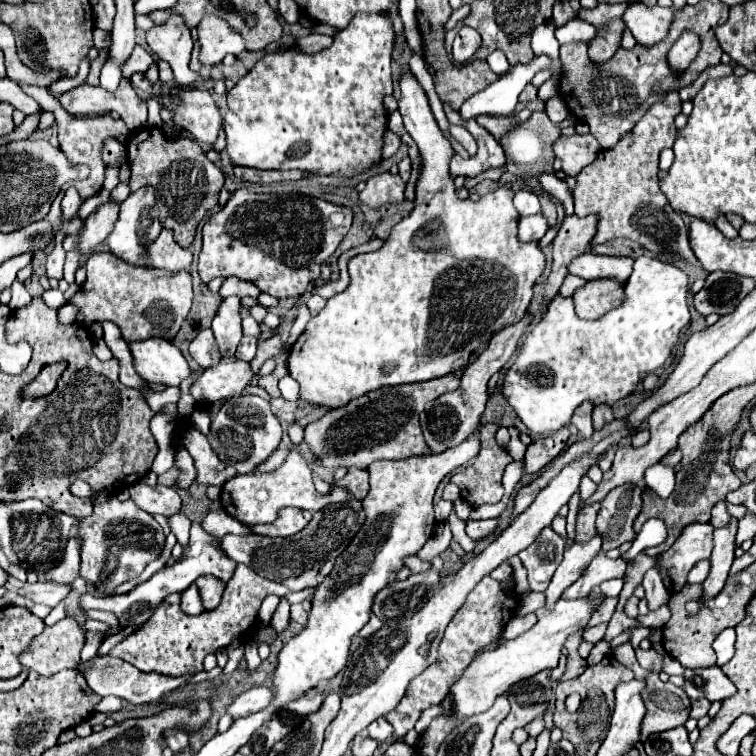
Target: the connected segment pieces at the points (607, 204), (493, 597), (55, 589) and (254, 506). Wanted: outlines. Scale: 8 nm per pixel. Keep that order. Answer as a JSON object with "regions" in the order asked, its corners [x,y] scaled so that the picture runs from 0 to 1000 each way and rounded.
{"regions":[[[[897,122],[870,132],[833,177],[820,183],[810,198],[794,198],[788,212],[762,233],[759,280],[765,286],[791,283],[791,310],[783,323],[807,315],[833,315],[865,336],[897,341],[910,352],[929,354],[913,328],[913,310],[899,283],[894,283],[870,249],[870,204],[886,196],[894,180],[892,153],[899,151]]],[[[640,762],[632,770],[630,780],[624,780],[624,786],[619,788],[619,796],[614,796],[614,807],[608,807],[608,812],[603,812],[603,817],[598,817],[598,823],[593,825],[593,833],[587,836],[587,844],[582,849],[579,873],[571,881],[566,881],[556,894],[550,894],[548,902],[542,902],[526,934],[508,947],[521,960],[524,974],[534,974],[540,966],[545,966],[558,939],[563,939],[566,934],[577,934],[587,926],[587,921],[598,910],[598,902],[603,902],[603,897],[608,897],[608,892],[622,881],[627,865],[643,852],[648,852],[656,841],[661,841],[667,825],[680,815],[683,799],[683,788],[661,780],[659,770],[648,762]]],[[[16,765],[13,780],[40,791],[48,799],[61,799],[61,802],[71,804],[74,799],[79,799],[93,786],[95,775],[93,772],[69,772],[69,770],[61,770],[61,767],[50,767],[48,772],[37,772],[37,770],[29,772],[26,767]]],[[[384,598],[378,611],[370,619],[365,619],[362,624],[352,624],[352,627],[317,627],[317,630],[304,632],[294,643],[294,653],[291,653],[294,672],[307,685],[312,685],[315,690],[328,693],[328,696],[360,693],[368,685],[368,677],[373,672],[381,672],[381,669],[397,672],[397,675],[421,677],[431,667],[452,664],[452,661],[458,661],[458,648],[455,646],[439,646],[429,656],[418,651],[410,619],[407,619],[405,608],[397,603],[397,598]]]]}

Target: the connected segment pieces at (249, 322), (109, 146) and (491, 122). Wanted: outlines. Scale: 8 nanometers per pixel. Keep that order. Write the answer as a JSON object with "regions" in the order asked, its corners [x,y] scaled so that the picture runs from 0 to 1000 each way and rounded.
{"regions":[[[[323,418],[320,421],[320,437],[323,437],[323,444],[344,444],[344,429],[333,421],[333,418]]],[[[143,183],[138,188],[138,214],[143,220],[153,220],[153,217],[159,217],[161,206],[164,206],[164,190],[159,190],[151,183]]],[[[635,153],[635,156],[630,156],[630,161],[638,167],[638,169],[643,169],[656,185],[661,185],[661,180],[667,180],[672,172],[677,172],[683,164],[685,164],[685,159],[683,159],[683,153]]]]}

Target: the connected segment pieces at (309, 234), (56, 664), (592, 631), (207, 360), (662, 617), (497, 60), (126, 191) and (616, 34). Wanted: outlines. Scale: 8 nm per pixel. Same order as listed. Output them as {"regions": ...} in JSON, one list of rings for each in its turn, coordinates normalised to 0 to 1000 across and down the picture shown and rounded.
{"regions":[[[[317,249],[307,257],[302,270],[291,280],[280,283],[270,296],[270,325],[262,344],[262,362],[272,376],[286,365],[315,365],[333,373],[339,381],[344,381],[344,386],[360,389],[365,394],[394,394],[410,373],[423,368],[429,344],[434,344],[444,333],[463,299],[463,272],[439,270],[399,257],[339,257]]],[[[85,817],[69,831],[61,831],[42,854],[26,865],[29,881],[48,886],[56,894],[77,892],[85,884],[101,886],[111,854],[108,833],[95,817]]],[[[791,825],[791,828],[786,828],[786,831],[778,831],[778,833],[772,836],[772,847],[775,847],[775,849],[788,852],[791,847],[796,847],[796,844],[799,844],[802,831],[804,831],[804,825]]],[[[267,437],[254,452],[251,452],[251,471],[270,487],[278,487],[278,484],[286,484],[291,479],[291,466],[288,466],[288,458],[283,452],[283,444],[280,444],[280,437]]],[[[878,799],[878,802],[873,802],[870,807],[860,807],[854,815],[844,815],[841,820],[844,820],[849,828],[857,828],[857,831],[876,831],[876,828],[884,823],[886,815],[889,815],[889,810],[886,810],[884,799]]],[[[661,66],[651,69],[651,71],[643,77],[643,82],[648,85],[648,93],[651,93],[651,95],[656,95],[656,98],[667,98],[667,95],[675,90],[675,85],[672,85],[669,74],[667,74]]],[[[171,239],[155,245],[146,255],[146,265],[159,270],[172,258]]],[[[815,24],[810,32],[807,32],[807,40],[788,50],[780,63],[778,63],[778,77],[783,77],[783,82],[804,82],[804,77],[810,77],[810,71],[820,63],[820,48],[825,42],[825,29],[820,24]]]]}

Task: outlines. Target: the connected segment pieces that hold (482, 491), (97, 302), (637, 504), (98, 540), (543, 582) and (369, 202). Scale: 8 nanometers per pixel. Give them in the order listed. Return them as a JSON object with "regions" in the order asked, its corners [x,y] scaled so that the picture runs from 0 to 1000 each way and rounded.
{"regions":[[[[651,558],[651,561],[640,561],[640,566],[635,569],[635,582],[638,582],[635,601],[627,606],[627,611],[624,611],[619,619],[601,624],[598,632],[595,632],[603,643],[608,643],[608,648],[611,648],[611,661],[616,661],[624,672],[630,672],[630,669],[635,669],[635,667],[656,667],[656,664],[661,664],[664,656],[667,656],[664,624],[667,624],[667,619],[677,611],[677,606],[675,606],[675,601],[672,601],[667,593],[661,593],[661,590],[656,587],[656,582],[653,582],[656,569],[659,569],[659,561],[653,561],[653,558]]],[[[122,333],[114,344],[114,373],[93,397],[98,405],[106,407],[103,426],[119,431],[122,426],[148,423],[161,437],[167,452],[193,450],[193,447],[220,447],[228,450],[241,431],[241,423],[249,418],[254,407],[254,368],[249,360],[220,360],[220,357],[190,357],[183,352],[172,352],[164,344],[153,341],[146,333]]],[[[823,640],[794,664],[788,704],[796,709],[799,730],[841,712],[839,688],[849,672],[849,648],[849,640]]],[[[130,653],[124,661],[124,680],[103,693],[103,709],[108,712],[106,762],[138,786],[148,786],[164,770],[183,765],[190,751],[214,733],[220,714],[212,693],[185,675],[175,659],[159,664],[153,656],[143,653]]],[[[720,698],[714,709],[685,735],[698,754],[698,770],[704,783],[720,783],[733,754],[743,743],[746,714],[730,701]]],[[[516,228],[495,230],[487,235],[484,249],[476,254],[476,267],[487,275],[503,275],[511,267],[529,267],[534,262],[537,243],[529,238],[529,233],[521,233]]]]}

